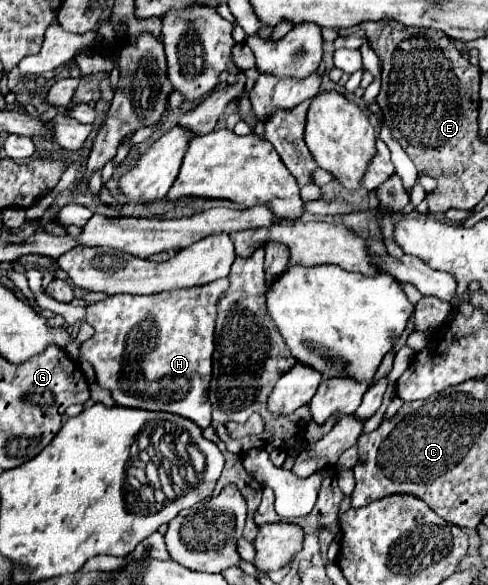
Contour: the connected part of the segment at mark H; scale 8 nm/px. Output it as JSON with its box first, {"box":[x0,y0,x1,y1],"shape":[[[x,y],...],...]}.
{"box":[17,266,229,429],"shape":[[[17,266],[22,273],[24,273],[28,279],[30,290],[35,295],[36,305],[41,309],[48,309],[55,312],[62,317],[65,317],[65,321],[72,329],[77,322],[87,321],[93,329],[95,329],[95,335],[91,339],[87,339],[85,343],[81,343],[81,359],[89,361],[95,369],[95,375],[97,375],[97,383],[103,387],[103,389],[109,389],[111,391],[111,397],[115,399],[117,405],[123,405],[123,407],[137,407],[137,409],[153,409],[153,411],[169,411],[169,413],[177,413],[181,417],[187,417],[191,421],[195,421],[201,429],[205,429],[209,423],[211,423],[211,403],[209,403],[209,383],[211,383],[211,355],[213,355],[213,329],[215,329],[215,317],[217,317],[217,301],[219,297],[223,295],[223,291],[229,287],[229,281],[227,279],[219,279],[219,281],[213,281],[211,285],[203,285],[203,287],[195,287],[195,289],[171,289],[171,291],[163,291],[163,293],[151,293],[151,295],[111,295],[107,297],[105,301],[99,301],[99,303],[93,303],[93,305],[79,305],[79,303],[61,303],[53,299],[51,296],[45,293],[42,288],[43,274],[40,270],[33,268],[26,270],[23,266]]]}

